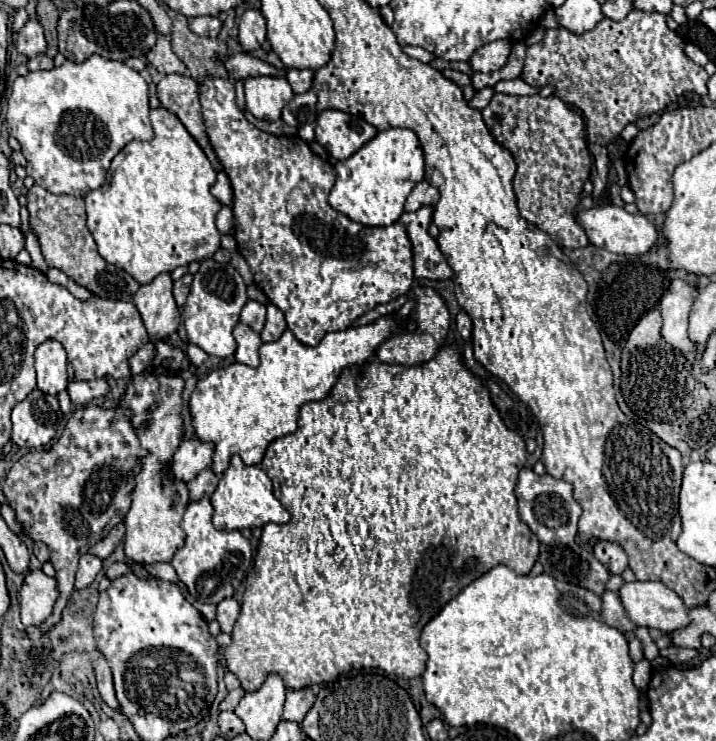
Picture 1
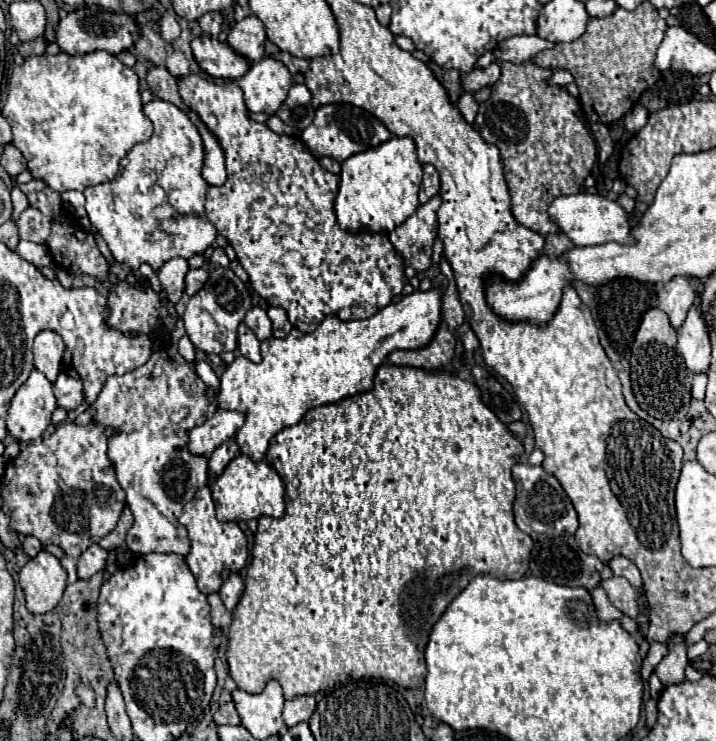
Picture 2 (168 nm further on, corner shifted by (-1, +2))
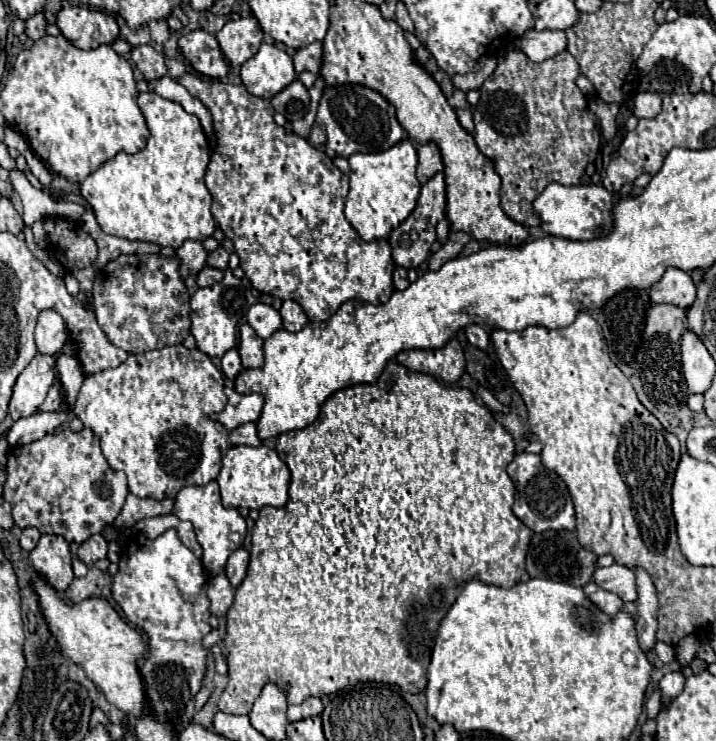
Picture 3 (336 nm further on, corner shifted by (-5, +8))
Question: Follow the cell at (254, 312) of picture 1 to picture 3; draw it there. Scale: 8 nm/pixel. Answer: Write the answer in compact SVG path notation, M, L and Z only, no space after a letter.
M255 304L247 312L247 322L261 338L269 338L281 328L281 314L271 306Z

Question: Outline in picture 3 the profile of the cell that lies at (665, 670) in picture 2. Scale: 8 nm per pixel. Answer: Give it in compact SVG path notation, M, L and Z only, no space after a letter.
M667 672L663 676L663 680L659 682L661 700L663 702L669 702L671 698L675 698L675 694L679 694L679 690L683 690L683 684L685 684L683 672Z

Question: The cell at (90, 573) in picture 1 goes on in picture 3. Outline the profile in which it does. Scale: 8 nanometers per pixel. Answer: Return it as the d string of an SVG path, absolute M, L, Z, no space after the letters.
M95 534L91 536L87 542L83 542L77 550L77 556L87 564L87 566L93 566L97 560L103 560L107 558L107 542L101 534Z

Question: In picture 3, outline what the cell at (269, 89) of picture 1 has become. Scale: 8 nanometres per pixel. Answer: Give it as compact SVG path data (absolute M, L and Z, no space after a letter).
M263 42L259 52L241 66L241 80L249 94L271 100L295 80L293 60L275 44Z

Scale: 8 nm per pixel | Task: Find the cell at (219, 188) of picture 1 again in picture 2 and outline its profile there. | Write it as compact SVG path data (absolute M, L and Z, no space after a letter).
M187 110L187 116L191 118L191 122L197 126L201 140L203 140L203 150L205 150L205 162L203 162L203 178L207 180L207 184L211 186L221 186L227 178L225 174L225 156L223 150L217 142L217 138L207 130L207 126L203 124L203 120L199 118L199 114L195 110Z

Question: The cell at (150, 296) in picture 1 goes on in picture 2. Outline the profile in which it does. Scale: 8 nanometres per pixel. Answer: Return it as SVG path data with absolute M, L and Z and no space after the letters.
M173 258L159 268L159 280L169 300L175 302L181 298L185 290L185 274L189 272L189 264L185 258Z

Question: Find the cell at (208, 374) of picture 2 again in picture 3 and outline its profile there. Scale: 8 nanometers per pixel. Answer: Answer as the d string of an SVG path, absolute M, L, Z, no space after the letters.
M225 386L225 394L227 394L227 406L221 412L213 414L211 420L221 422L229 430L235 430L237 426L243 426L247 422L255 422L259 418L261 408L263 408L261 394L241 396L231 386Z

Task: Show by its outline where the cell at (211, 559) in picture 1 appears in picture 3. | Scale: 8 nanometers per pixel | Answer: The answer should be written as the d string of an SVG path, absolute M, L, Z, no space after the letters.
M209 482L205 486L187 486L187 488L183 488L177 494L175 506L173 506L170 513L175 514L181 520L193 522L193 528L195 528L195 534L197 534L197 542L203 548L203 558L201 560L203 560L203 566L205 566L205 572L209 574L209 578L215 578L217 574L223 572L229 554L239 548L243 543L245 534L247 534L245 518L237 510L223 508L217 482Z

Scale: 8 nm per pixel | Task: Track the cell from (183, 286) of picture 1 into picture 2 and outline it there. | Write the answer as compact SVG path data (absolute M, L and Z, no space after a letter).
M195 268L195 270L189 270L189 274L187 274L187 278L185 278L185 292L189 294L189 296L193 296L195 292L199 292L199 288L203 288L203 284L207 282L207 276L209 276L209 272L207 272L207 268Z

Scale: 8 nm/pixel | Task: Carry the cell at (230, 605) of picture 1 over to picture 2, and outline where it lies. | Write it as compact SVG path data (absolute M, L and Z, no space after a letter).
M231 572L231 576L223 582L223 588L219 590L219 594L221 594L221 600L227 606L227 610L233 610L241 598L241 594L243 594L241 576L237 572Z

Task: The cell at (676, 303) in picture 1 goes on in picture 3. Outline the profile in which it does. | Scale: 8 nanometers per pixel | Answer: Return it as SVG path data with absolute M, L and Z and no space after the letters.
M669 268L663 278L651 288L653 304L673 304L681 310L691 308L695 302L695 284L691 276L679 268Z

